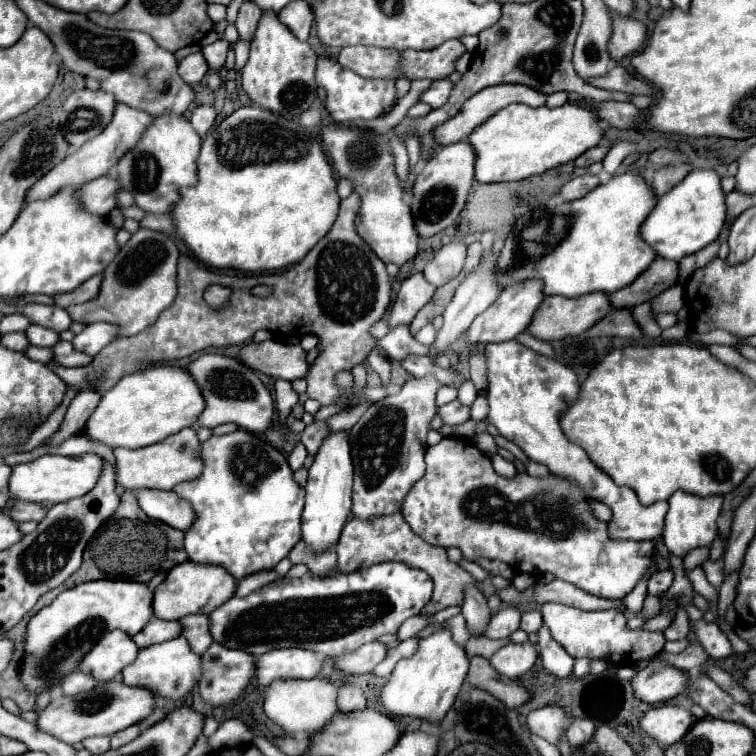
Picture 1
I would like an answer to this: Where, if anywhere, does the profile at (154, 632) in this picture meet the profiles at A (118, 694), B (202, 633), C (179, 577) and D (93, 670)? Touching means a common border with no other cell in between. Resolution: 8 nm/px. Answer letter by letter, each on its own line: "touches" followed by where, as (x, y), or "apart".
A: apart
B: touches (181, 627)
C: touches (166, 619)
D: touches (135, 643)

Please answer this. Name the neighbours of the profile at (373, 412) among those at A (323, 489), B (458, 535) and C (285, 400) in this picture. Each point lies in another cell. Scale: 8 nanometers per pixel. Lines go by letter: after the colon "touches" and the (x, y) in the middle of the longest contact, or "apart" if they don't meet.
A: touches (352, 473)
B: touches (417, 480)
C: apart

